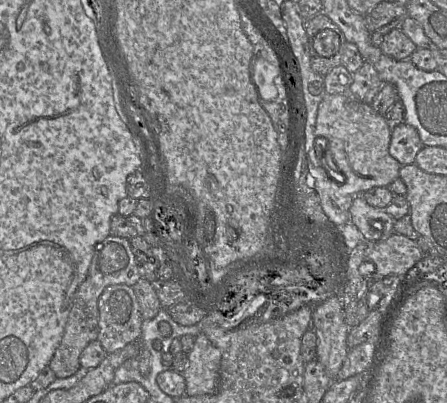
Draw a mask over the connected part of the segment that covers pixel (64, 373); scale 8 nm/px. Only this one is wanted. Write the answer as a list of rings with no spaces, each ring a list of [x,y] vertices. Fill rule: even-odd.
[[[109,235],[96,244],[87,276],[74,294],[63,337],[48,366],[57,378],[67,378],[79,371],[81,353],[91,341],[97,340],[99,333],[98,301],[103,290],[114,284],[125,284],[132,287],[140,278],[130,240]]]

